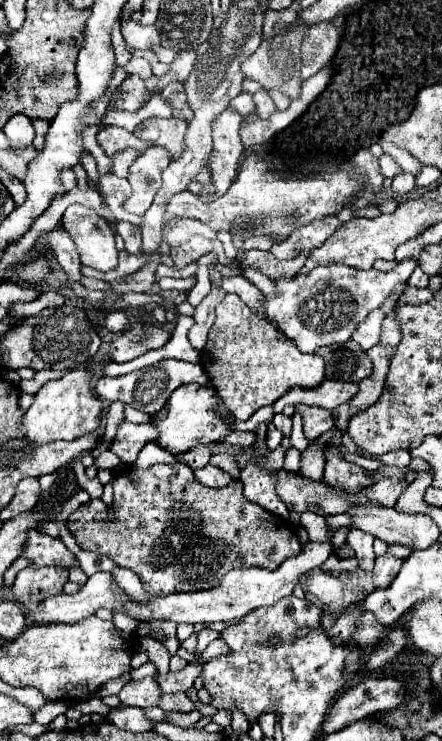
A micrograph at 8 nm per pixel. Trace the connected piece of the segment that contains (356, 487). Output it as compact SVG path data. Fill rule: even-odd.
M322 446L326 466L324 466L324 482L330 484L332 488L346 490L346 492L362 492L366 486L378 482L380 478L390 478L392 482L404 480L408 468L392 468L392 466L382 466L374 472L368 472L360 468L354 462L346 462L342 452L332 448L332 446Z

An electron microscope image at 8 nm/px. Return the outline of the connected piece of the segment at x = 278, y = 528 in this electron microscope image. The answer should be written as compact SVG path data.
M156 464L148 470L136 470L132 466L114 476L114 502L112 512L102 500L90 500L68 516L70 532L82 550L92 550L108 556L116 566L130 568L140 576L144 590L152 596L164 596L174 592L196 592L216 586L226 572L234 568L266 568L276 570L280 562L300 554L300 540L296 532L284 522L268 522L266 518L278 518L258 504L244 498L238 480L232 480L224 488L208 488L200 484L192 470L182 464Z

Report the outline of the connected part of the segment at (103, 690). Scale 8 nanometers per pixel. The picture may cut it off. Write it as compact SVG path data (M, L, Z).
M123 676L119 677L118 679L110 680L106 684L104 684L99 690L98 695L102 698L117 695L118 692L124 687L126 683L130 680L123 680Z

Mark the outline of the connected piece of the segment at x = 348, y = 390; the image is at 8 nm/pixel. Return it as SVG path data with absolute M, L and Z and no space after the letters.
M324 380L316 388L292 388L288 390L280 400L274 402L274 414L280 414L284 406L288 404L308 404L318 406L324 410L334 410L340 404L348 402L358 392L356 382L336 382L336 380Z

